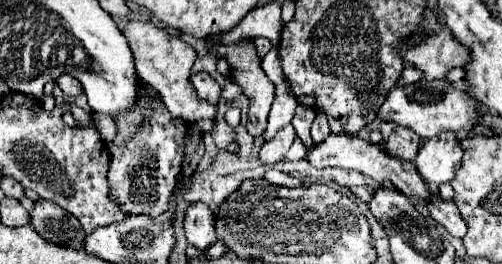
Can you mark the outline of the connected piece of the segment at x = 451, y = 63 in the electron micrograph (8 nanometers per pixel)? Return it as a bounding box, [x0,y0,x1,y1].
[400,16,470,80]

